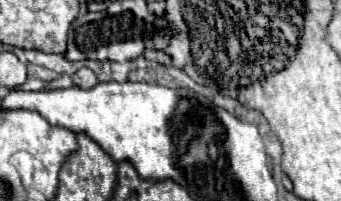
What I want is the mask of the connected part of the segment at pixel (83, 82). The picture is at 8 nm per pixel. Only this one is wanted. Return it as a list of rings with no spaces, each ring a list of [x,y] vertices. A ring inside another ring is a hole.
[[[87,67],[79,69],[71,79],[73,79],[73,83],[75,83],[77,87],[81,87],[81,89],[91,89],[91,87],[97,85],[97,77],[95,77],[95,73],[93,73],[91,69],[87,69]]]

